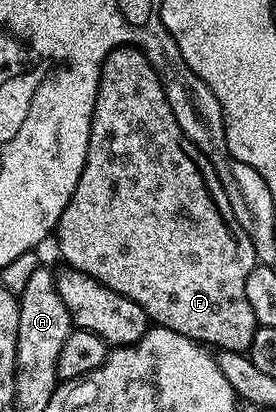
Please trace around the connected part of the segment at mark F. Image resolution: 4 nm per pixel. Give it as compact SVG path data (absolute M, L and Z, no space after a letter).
M117 47L115 51L108 53L108 57L102 62L90 126L86 164L80 173L80 181L76 181L76 189L58 222L56 239L57 235L58 251L66 258L64 261L66 267L74 267L80 273L100 281L100 285L108 285L108 289L128 297L128 301L136 301L136 305L144 309L146 318L151 324L167 327L214 349L249 352L252 337L259 325L256 321L256 313L252 313L252 305L248 305L246 286L248 273L252 273L252 269L259 266L258 254L248 233L244 233L243 227L236 222L236 216L232 214L232 205L228 205L228 196L224 194L224 185L220 185L220 177L216 169L210 164L208 157L204 157L204 153L200 153L200 149L196 149L196 145L192 145L192 141L184 137L154 64L148 61L145 51L137 47Z

